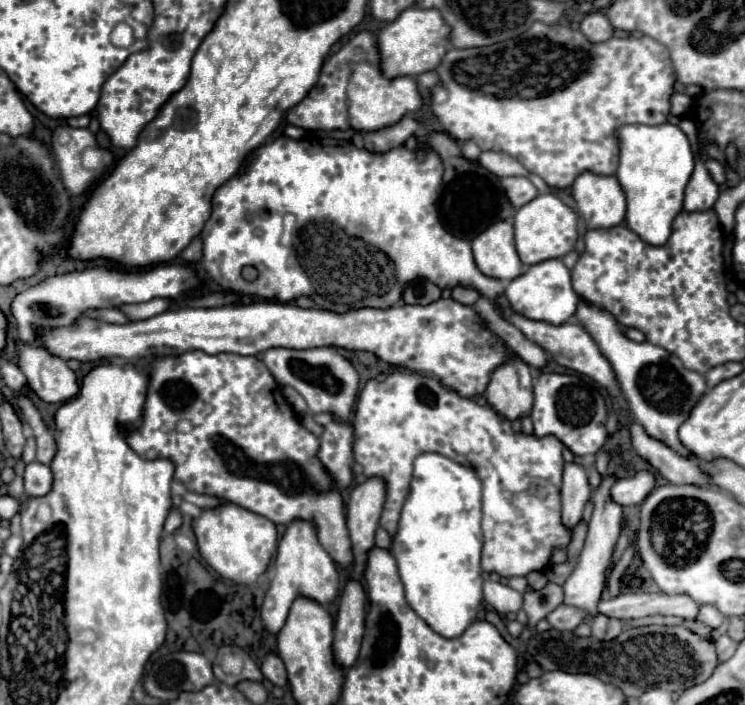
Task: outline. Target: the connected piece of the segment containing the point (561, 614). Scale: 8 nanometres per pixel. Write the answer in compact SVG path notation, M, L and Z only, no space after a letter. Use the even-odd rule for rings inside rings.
M559 605L557 609L553 609L547 617L549 625L557 631L573 631L579 623L585 621L585 613L581 609L569 607L569 605Z

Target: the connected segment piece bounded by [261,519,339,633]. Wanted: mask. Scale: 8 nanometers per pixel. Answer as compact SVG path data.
M305 519L291 521L277 547L275 577L271 581L271 587L265 595L263 609L261 609L263 625L271 633L277 633L283 627L289 607L297 595L305 595L319 603L329 603L335 599L337 587L339 587L339 573L337 573L333 559L329 557L329 553L321 547L321 543L317 539L317 525L313 521L305 521Z

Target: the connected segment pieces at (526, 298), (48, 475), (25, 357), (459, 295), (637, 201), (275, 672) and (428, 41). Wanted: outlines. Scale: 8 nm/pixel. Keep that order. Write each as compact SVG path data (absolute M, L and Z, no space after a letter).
M547 259L527 267L521 277L513 279L507 285L505 297L517 315L523 315L533 321L545 321L549 325L563 325L569 319L573 319L577 305L581 301L571 287L571 273L561 259Z
M33 461L33 463L25 465L23 483L25 483L25 495L29 495L29 497L47 495L49 487L53 485L53 473L49 471L49 465Z
M15 341L17 347L17 367L25 371L27 383L33 393L37 393L47 403L63 403L75 397L79 391L77 375L67 367L67 363L49 353L45 347Z
M457 285L455 289L453 289L453 295L451 295L455 301L459 301L459 303L465 303L465 305L471 305L471 303L475 303L477 299L479 299L479 293L477 293L477 289L473 289L473 287L463 287L463 285Z
M671 123L665 125L623 125L617 129L621 155L617 179L627 195L627 227L649 245L665 245L673 219L683 209L683 191L693 173L695 155L687 135Z
M267 655L263 665L261 665L261 673L277 687L285 687L287 685L287 673L285 673L285 665L277 655Z
M409 7L377 35L377 45L381 51L381 69L389 79L403 75L417 77L441 65L441 59L451 45L449 27L445 27L445 19L441 19L439 11Z

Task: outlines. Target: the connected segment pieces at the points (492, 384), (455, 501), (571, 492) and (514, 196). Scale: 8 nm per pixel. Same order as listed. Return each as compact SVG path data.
M513 357L491 375L485 397L487 403L507 421L527 417L533 405L529 367L519 357Z
M421 453L415 459L411 489L403 503L399 527L391 545L407 603L435 633L447 639L461 637L463 631L477 619L477 611L483 607L481 491L481 479L477 477L475 469L459 465L445 455Z
M567 463L563 471L563 487L561 487L561 521L567 529L575 529L581 521L583 507L591 495L591 487L587 483L585 469L577 463Z
M503 177L501 187L505 189L509 201L515 205L515 209L523 207L531 199L539 195L539 189L527 179L527 177Z

